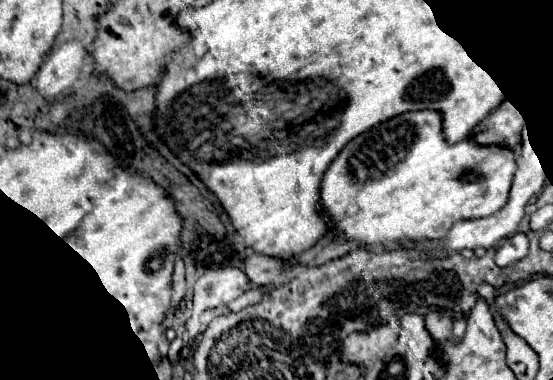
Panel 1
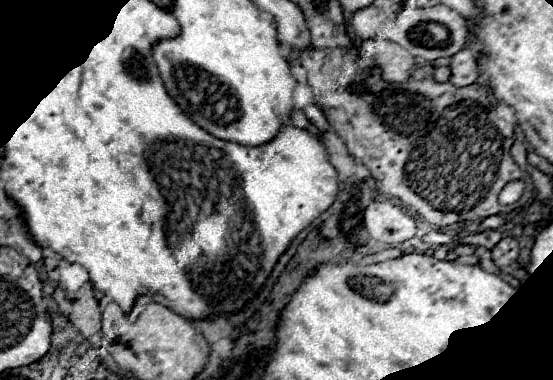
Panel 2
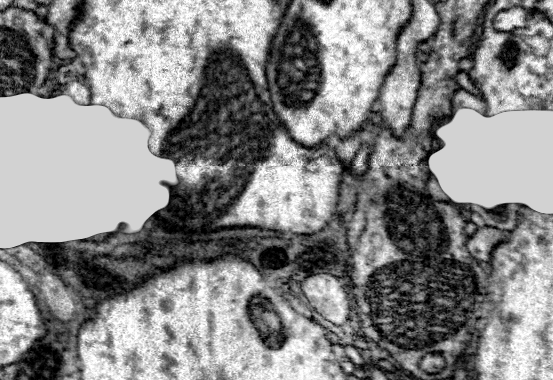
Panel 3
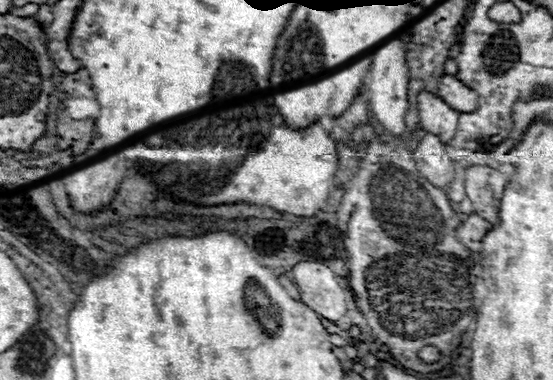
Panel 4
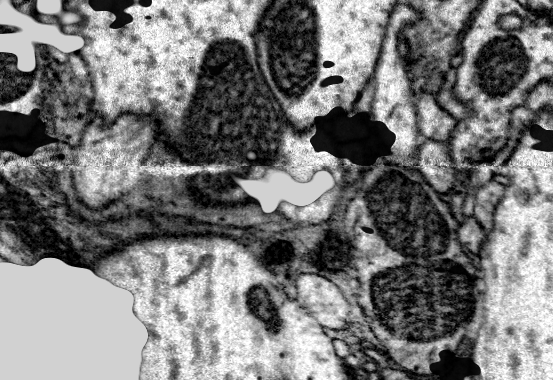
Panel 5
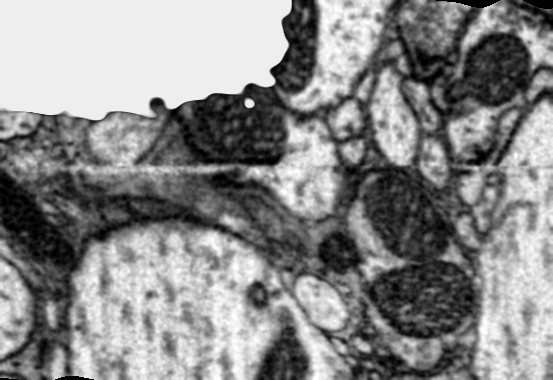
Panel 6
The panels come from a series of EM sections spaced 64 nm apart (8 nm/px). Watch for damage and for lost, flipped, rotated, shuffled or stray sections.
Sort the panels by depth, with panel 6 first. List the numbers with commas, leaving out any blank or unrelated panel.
6, 5, 4, 3, 2, 1

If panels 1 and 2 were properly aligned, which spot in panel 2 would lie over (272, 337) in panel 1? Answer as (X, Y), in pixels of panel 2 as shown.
(420, 158)

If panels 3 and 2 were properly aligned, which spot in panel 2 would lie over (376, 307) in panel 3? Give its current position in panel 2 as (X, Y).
(430, 194)

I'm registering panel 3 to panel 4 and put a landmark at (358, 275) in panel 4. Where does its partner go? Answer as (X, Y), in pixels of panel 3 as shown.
(363, 285)

